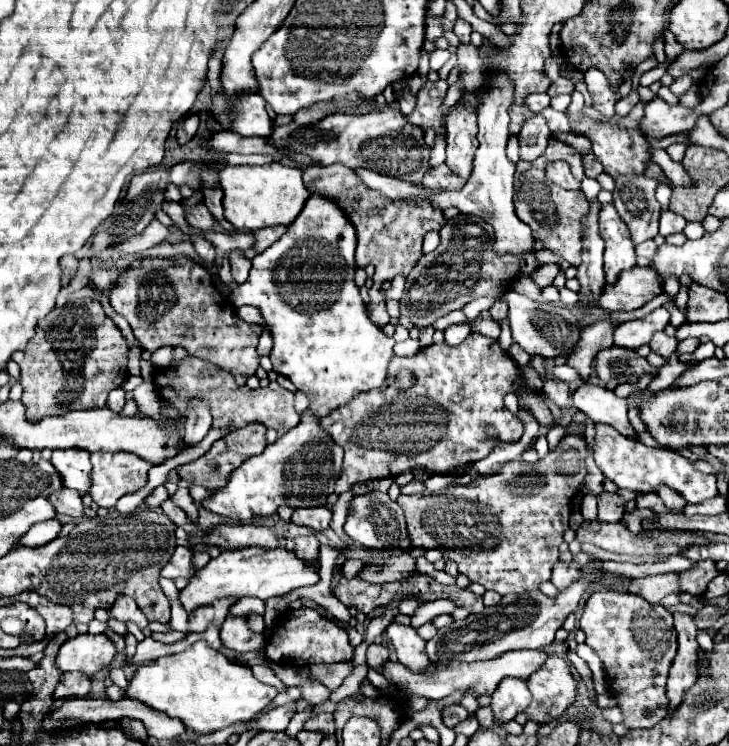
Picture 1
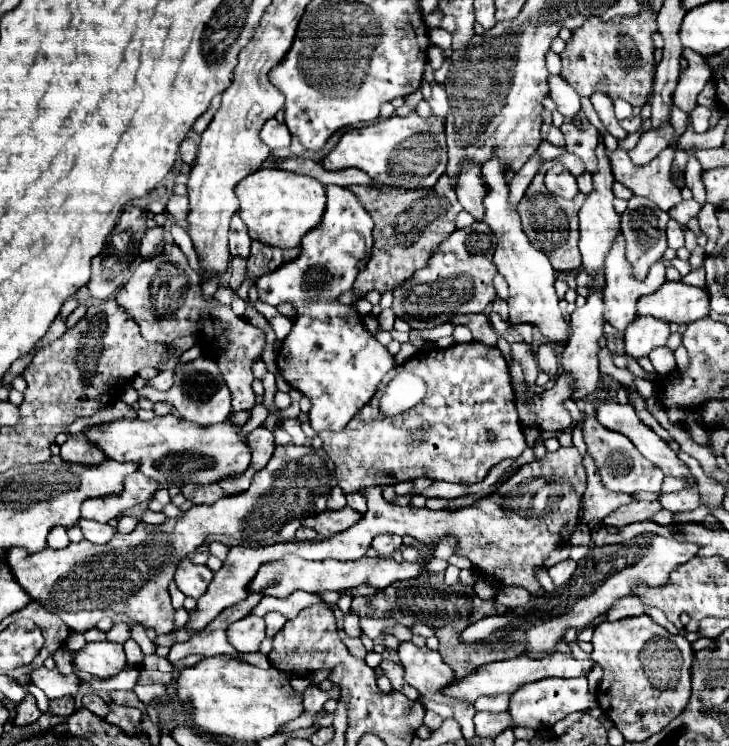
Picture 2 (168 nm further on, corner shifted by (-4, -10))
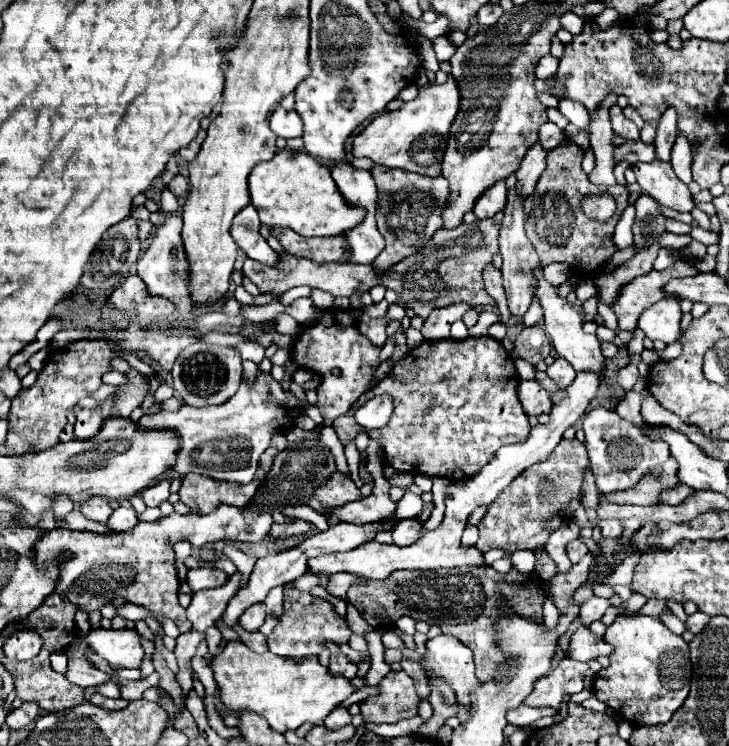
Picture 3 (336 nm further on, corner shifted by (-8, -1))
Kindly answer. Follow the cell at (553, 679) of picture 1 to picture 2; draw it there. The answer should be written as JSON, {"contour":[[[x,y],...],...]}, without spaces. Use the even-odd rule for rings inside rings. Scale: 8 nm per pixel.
{"contour":[[[550,678],[550,680],[538,680],[532,684],[524,684],[518,692],[514,692],[510,698],[508,712],[516,728],[526,726],[534,730],[546,730],[546,728],[552,728],[566,714],[586,710],[586,708],[598,708],[596,696],[588,692],[586,678]]]}

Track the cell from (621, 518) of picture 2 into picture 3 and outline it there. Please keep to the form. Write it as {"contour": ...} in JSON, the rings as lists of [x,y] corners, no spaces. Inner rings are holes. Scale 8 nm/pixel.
{"contour":[[[678,485],[678,487],[674,487],[674,489],[664,491],[664,493],[660,495],[660,503],[664,503],[664,505],[678,505],[678,503],[682,503],[686,497],[690,497],[692,493],[694,493],[692,487]]]}

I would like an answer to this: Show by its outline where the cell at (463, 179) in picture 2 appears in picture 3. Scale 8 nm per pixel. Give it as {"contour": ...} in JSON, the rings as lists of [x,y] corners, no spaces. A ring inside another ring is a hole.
{"contour":[[[498,181],[490,187],[490,191],[486,191],[482,195],[482,199],[476,201],[474,205],[474,215],[478,219],[486,219],[496,215],[498,211],[502,211],[502,207],[506,205],[506,183]]]}

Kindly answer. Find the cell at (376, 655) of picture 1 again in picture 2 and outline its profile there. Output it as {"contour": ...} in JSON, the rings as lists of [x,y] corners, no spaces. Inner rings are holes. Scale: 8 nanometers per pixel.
{"contour":[[[382,660],[382,662],[380,662],[380,668],[382,668],[384,676],[392,682],[392,690],[402,692],[402,694],[404,694],[406,698],[410,698],[410,700],[416,700],[416,698],[418,698],[418,692],[404,682],[404,668],[402,668],[400,664],[390,662],[390,660]]]}

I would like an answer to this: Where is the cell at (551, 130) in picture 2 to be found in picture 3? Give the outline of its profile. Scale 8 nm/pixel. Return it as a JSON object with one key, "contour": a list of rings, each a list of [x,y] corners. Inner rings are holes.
{"contour":[[[544,123],[544,125],[540,127],[538,141],[542,143],[542,147],[546,147],[546,151],[552,151],[552,149],[558,147],[564,139],[566,139],[564,131],[562,131],[560,127],[556,127],[554,123]]]}

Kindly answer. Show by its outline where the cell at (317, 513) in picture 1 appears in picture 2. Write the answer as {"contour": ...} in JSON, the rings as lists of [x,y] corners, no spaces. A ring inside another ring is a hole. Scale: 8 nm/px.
{"contour":[[[342,508],[342,510],[324,510],[316,516],[308,516],[302,520],[302,526],[312,528],[318,532],[318,538],[328,538],[334,536],[338,532],[344,532],[346,528],[350,528],[352,524],[356,524],[360,520],[360,514],[352,508]]]}

